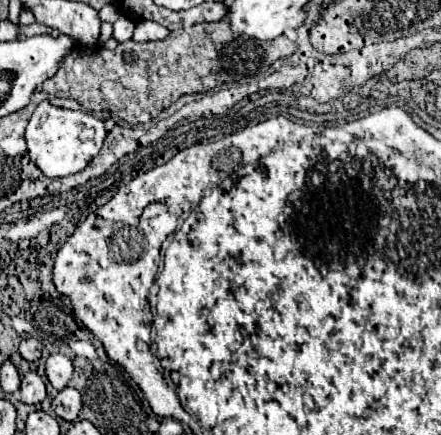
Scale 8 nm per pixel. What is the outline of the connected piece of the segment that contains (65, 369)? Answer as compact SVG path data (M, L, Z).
M61 353L49 355L45 367L47 367L47 379L53 385L53 389L59 391L71 381L73 363L71 363L71 359L67 355L61 355Z

